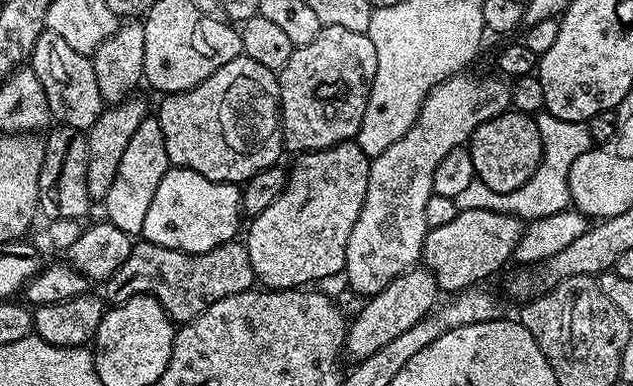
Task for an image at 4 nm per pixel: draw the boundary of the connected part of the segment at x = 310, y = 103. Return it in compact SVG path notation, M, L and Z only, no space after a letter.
M341 25L320 26L317 37L297 47L277 73L284 148L306 153L354 140L365 117L365 105L369 105L376 73L377 49L373 49L367 34L341 29Z

